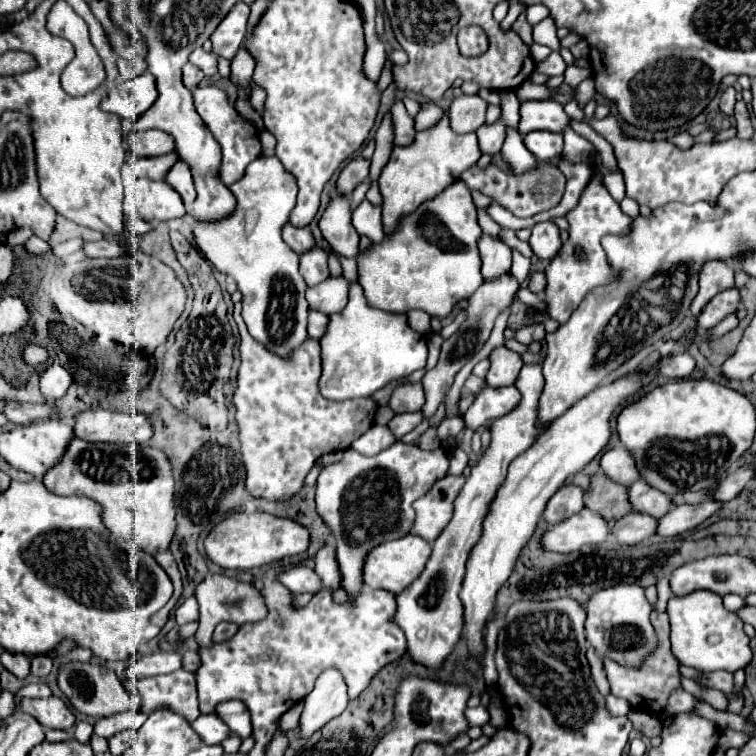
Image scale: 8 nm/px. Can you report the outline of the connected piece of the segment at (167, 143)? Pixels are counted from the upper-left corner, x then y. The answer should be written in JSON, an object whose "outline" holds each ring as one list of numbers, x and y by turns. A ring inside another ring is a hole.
{"outline":[[133,130,125,132,123,136,127,152,133,152,137,156,161,156,169,154,175,148,175,142,169,134,163,134,163,130]]}

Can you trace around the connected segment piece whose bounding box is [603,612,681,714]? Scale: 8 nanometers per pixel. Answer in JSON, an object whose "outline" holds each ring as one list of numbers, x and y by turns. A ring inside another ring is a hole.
{"outline":[[651,612,651,624,657,634,657,646,639,668,635,666,623,666,611,658,603,658,603,666,607,672,607,680,611,686,611,694,625,698,633,706,643,706,645,710,651,710,653,714,663,712,667,708,669,696,681,688,681,672,679,672,679,660,673,656,669,646,669,618,665,612],[653,702,653,706,649,706]]}

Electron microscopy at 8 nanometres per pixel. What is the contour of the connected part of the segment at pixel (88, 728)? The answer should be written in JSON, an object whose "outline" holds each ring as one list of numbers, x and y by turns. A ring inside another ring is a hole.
{"outline":[[79,722,79,724,77,724,77,728,75,728,75,738,77,738,79,742,87,744,89,738,91,738,91,734,93,734,93,724,91,724,91,722]]}

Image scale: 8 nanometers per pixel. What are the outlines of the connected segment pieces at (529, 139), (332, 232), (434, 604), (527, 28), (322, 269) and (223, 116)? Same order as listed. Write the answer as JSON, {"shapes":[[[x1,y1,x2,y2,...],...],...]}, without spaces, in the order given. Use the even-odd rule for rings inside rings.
{"shapes":[[[529,132,527,136,523,136,523,142,539,162,555,160,563,150,563,138,551,132]],[[345,196,331,198,329,208,319,220,319,228,323,232,323,238,331,244,333,252,345,258,357,258,361,236,351,224,351,208]],[[541,364,523,366,515,380,515,388,521,392,521,400,509,414,503,414,489,422,491,444,479,456,477,464,471,468,471,474,467,476,467,482,457,494,453,502,453,518,449,520,449,524,443,528,443,532,435,540,433,552,427,560,425,570,411,586,407,586,407,590,403,590,397,596,395,622,401,626,401,630,407,636,407,650,415,662,421,662,431,668,441,666,441,662,447,658,447,654,453,650,455,642,461,636,463,602,459,598,459,592,461,592,463,578,465,578,467,558,473,546,481,538,483,520,489,514,491,502,497,496,499,486,505,482,507,466,513,458,525,452,549,428,549,424,547,426,539,424,539,416,537,416,539,394,543,390]],[[521,14,521,16,515,20,513,30,521,36,521,40,523,40,527,46,533,44,533,40,531,40,531,24,525,20,525,14]],[[313,248,307,254,301,254,301,276,307,286,317,286,329,278,327,270,327,252,321,248]],[[205,86,205,88,195,88,193,90,193,100,195,100,195,110,207,124,207,128,213,132,215,140,221,146,221,166,219,166,219,178,225,186,231,186,237,182,249,162,261,156,261,142,259,142,259,130,253,124,247,124,247,120,235,110,235,106,229,104,227,94,215,86]]]}

